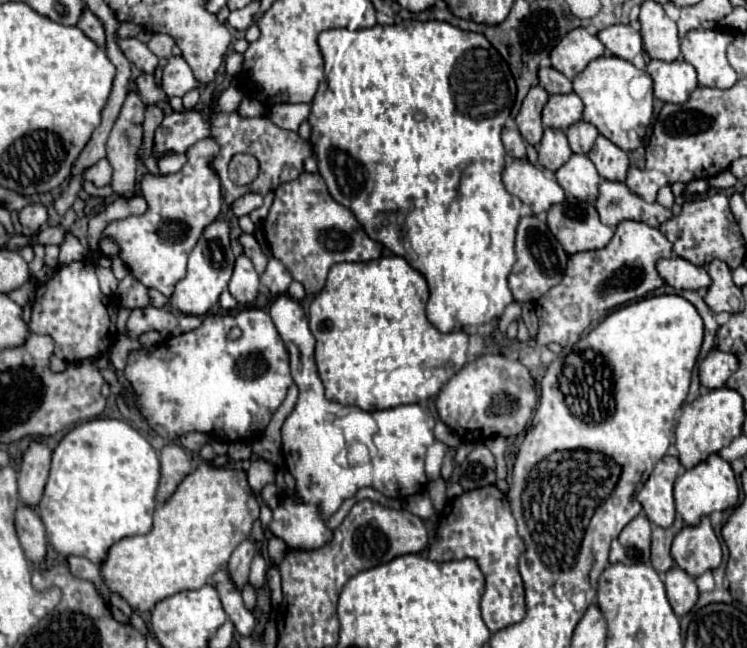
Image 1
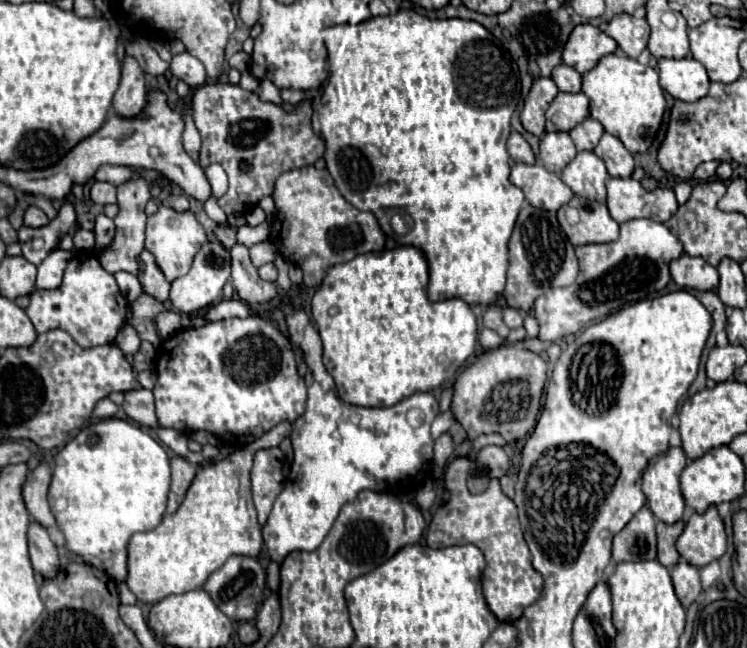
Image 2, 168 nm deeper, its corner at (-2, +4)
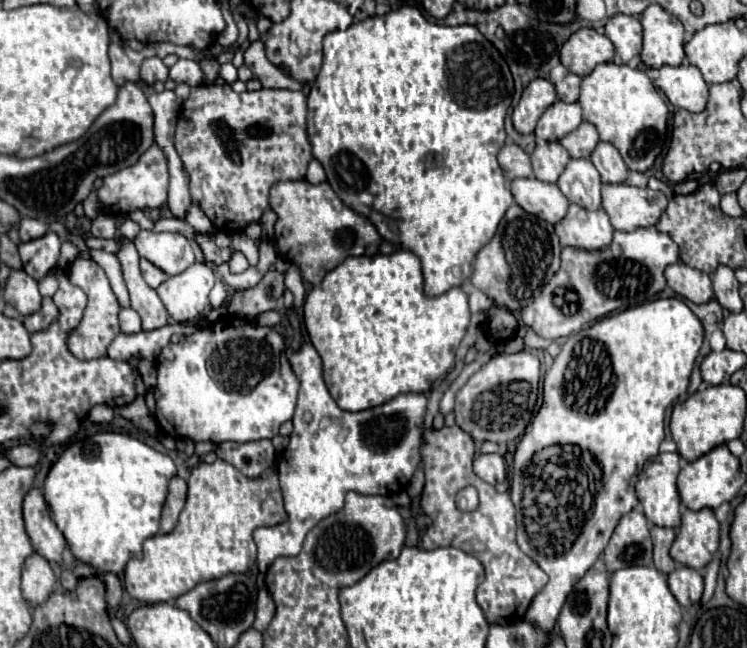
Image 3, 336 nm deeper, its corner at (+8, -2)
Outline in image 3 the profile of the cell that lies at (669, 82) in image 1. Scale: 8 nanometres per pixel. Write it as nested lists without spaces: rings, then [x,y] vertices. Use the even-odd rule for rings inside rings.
[[[664,65],[660,69],[660,75],[656,77],[654,85],[664,91],[664,95],[668,97],[668,101],[674,107],[688,109],[692,113],[698,113],[706,107],[708,85],[702,79],[702,73],[698,67]]]

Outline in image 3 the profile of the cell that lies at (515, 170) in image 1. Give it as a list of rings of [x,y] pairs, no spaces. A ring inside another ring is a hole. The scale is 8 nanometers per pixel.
[[[536,177],[514,179],[510,183],[510,191],[516,203],[526,209],[526,213],[536,215],[548,223],[558,223],[566,215],[568,199],[554,183],[544,183]]]

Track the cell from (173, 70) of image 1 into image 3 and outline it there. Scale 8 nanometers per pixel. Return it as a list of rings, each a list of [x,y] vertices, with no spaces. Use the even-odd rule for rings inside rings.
[[[178,59],[178,63],[170,67],[170,79],[174,83],[186,83],[190,87],[196,87],[202,83],[200,65],[192,59]]]

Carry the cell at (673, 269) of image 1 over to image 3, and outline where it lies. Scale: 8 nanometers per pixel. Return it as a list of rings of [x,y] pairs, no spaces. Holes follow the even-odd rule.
[[[682,261],[668,265],[664,271],[664,277],[666,277],[668,287],[672,287],[678,295],[690,299],[692,303],[706,303],[714,297],[710,275]]]

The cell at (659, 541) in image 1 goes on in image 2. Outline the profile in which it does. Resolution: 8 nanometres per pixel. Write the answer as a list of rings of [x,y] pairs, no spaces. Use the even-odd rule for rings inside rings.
[[[658,521],[656,525],[656,533],[658,533],[658,561],[664,563],[664,567],[674,567],[680,559],[678,551],[676,551],[676,539],[680,537],[684,529],[684,521],[678,521],[678,523],[662,523]]]

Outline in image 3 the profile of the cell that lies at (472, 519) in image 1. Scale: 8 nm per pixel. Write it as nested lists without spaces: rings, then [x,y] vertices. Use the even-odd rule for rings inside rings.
[[[458,425],[442,427],[440,431],[426,431],[426,443],[422,447],[426,485],[422,491],[422,509],[432,517],[432,525],[422,535],[424,549],[438,547],[458,547],[466,553],[474,553],[486,571],[484,581],[476,589],[476,601],[482,607],[486,621],[490,625],[510,625],[518,623],[532,597],[546,585],[546,573],[532,563],[528,555],[524,555],[516,545],[516,519],[514,505],[508,493],[498,493],[492,485],[484,483],[480,477],[472,473],[474,459],[474,441],[466,435]],[[472,485],[478,489],[480,505],[470,513],[462,513],[454,505],[454,491]]]

